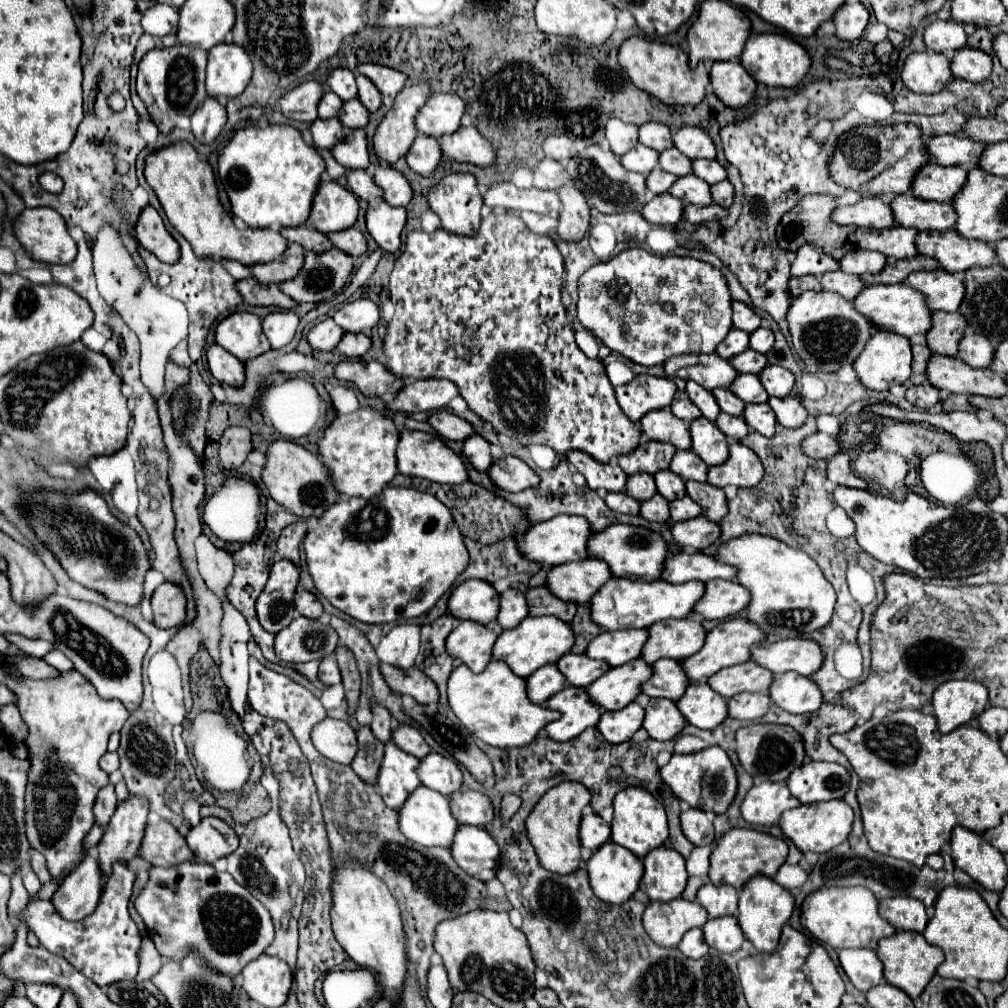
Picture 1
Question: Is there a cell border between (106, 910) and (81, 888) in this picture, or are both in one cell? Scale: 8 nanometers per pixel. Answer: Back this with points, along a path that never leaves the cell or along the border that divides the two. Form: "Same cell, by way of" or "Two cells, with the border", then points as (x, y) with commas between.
Two cells, with the border (51, 900), (56, 910), (65, 919), (71, 921), (81, 920), (96, 909), (101, 896), (104, 878)

